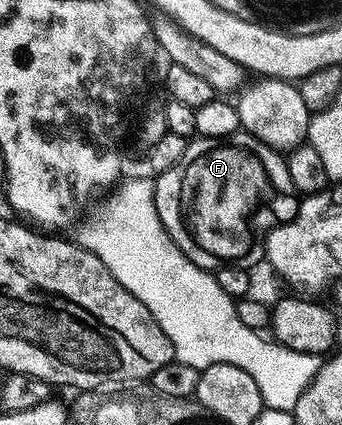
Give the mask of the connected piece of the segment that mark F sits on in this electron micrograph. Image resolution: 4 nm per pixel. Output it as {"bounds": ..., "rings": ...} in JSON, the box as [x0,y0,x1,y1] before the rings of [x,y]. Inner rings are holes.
{"bounds":[153,131,297,271],"rings":[[[244,131],[226,137],[197,137],[190,140],[187,151],[183,151],[183,159],[179,159],[171,171],[163,171],[156,178],[153,190],[155,207],[167,235],[171,235],[187,259],[194,261],[200,269],[210,271],[221,269],[224,265],[252,270],[253,265],[262,264],[265,261],[263,238],[266,227],[274,224],[276,201],[288,193],[297,193],[295,183],[291,183],[291,175],[287,175],[285,157]]]}

